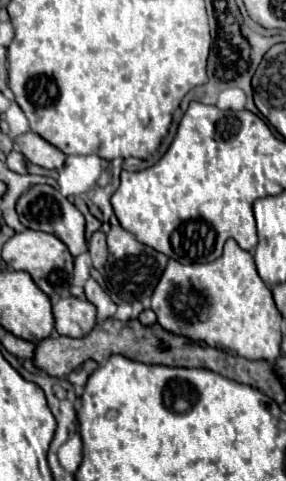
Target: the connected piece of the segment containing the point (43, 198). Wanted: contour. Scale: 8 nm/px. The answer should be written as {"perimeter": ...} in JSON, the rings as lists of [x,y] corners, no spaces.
{"perimeter":[[[36,185],[30,187],[16,205],[16,211],[20,215],[20,221],[24,227],[34,229],[34,231],[44,231],[50,233],[54,237],[58,237],[70,251],[72,257],[78,257],[82,253],[86,253],[88,245],[86,245],[86,237],[84,237],[84,229],[86,229],[86,221],[84,215],[66,199],[60,195],[58,189],[50,187],[50,185]]]}

